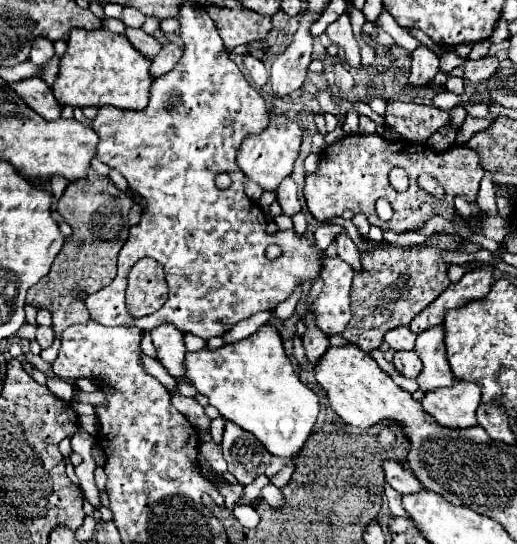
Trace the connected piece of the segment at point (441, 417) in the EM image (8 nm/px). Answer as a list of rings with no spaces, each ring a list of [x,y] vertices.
[[[456,380],[448,388],[426,392],[422,408],[446,428],[470,428],[476,424],[476,408],[480,404],[480,388],[474,382]]]

